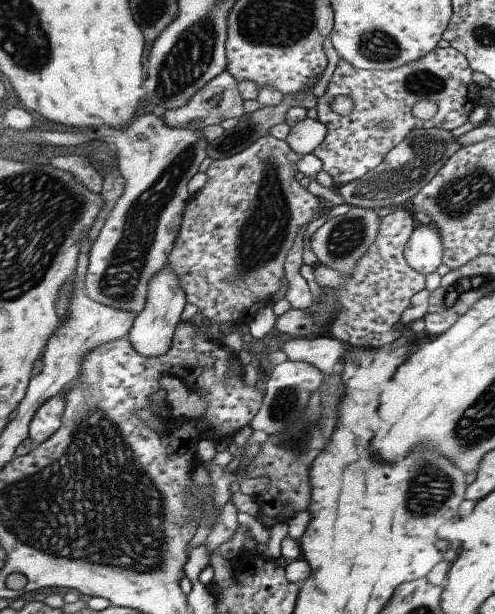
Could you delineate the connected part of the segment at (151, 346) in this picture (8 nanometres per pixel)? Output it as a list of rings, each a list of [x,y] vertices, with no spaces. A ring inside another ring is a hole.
[[[167,263],[167,266],[151,280],[146,308],[138,314],[128,334],[131,343],[142,356],[163,356],[171,350],[186,302],[187,294],[184,292],[181,277]]]

